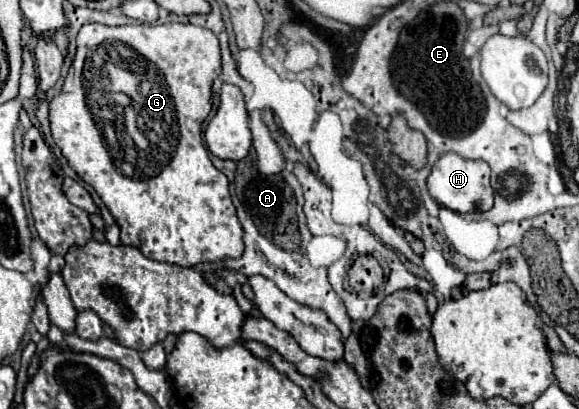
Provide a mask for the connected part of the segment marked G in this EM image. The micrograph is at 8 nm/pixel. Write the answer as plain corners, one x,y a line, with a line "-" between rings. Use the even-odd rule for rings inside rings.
84,23
76,35
76,55
64,79
62,91
50,101
48,105
48,119
54,143
60,147
62,155
68,159
68,165
74,173
94,187
100,195
102,203
110,209
112,217
120,227
120,243
140,249
148,259
158,259
170,265
180,267
194,267
200,263
218,263
224,259
238,259
244,253
244,229
236,217
236,209
230,199
230,183
228,177
216,169
208,157
208,149
202,143
202,123
212,109
212,83
222,71
222,57
220,57
220,43
218,37
204,27
184,25
184,23
166,23
166,25
124,25
124,27
108,27
100,23
-
136,121
144,121
144,131
134,127

